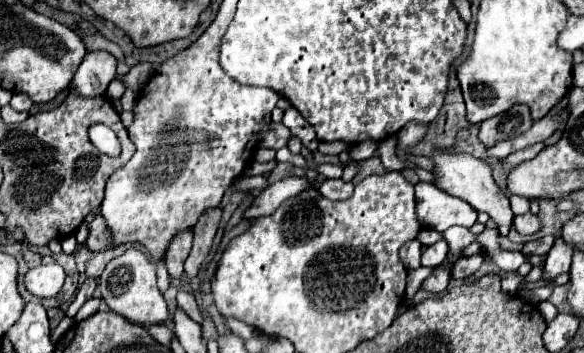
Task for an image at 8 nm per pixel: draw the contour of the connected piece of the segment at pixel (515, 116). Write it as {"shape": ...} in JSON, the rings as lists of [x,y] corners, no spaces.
{"shape":[[[514,105],[508,111],[480,123],[478,139],[486,147],[494,147],[498,141],[514,139],[532,127],[530,109],[526,105]]]}

